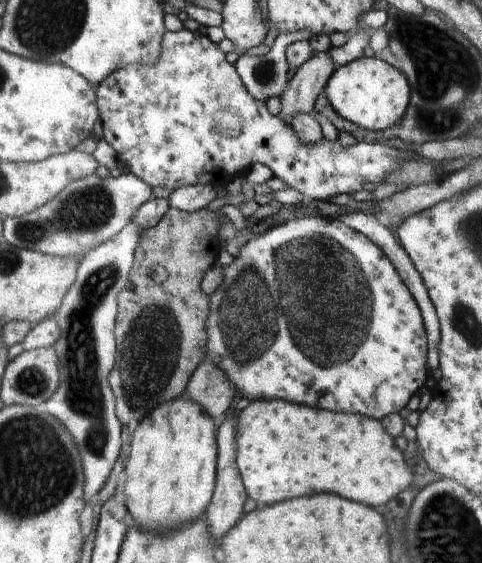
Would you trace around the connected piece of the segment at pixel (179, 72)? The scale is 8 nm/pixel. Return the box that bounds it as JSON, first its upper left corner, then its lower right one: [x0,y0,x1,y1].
[94,28,422,201]

